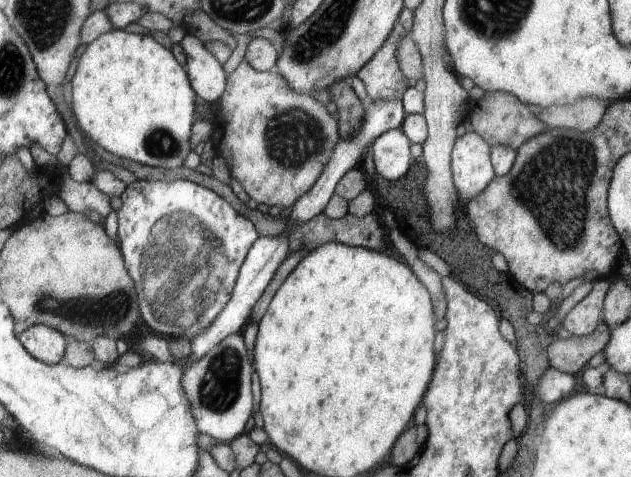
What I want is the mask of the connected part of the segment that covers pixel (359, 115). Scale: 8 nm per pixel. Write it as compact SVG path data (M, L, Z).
M346 79L329 87L334 102L337 104L337 115L340 119L341 136L348 139L359 127L365 114L365 102L354 93L352 85L348 85Z

